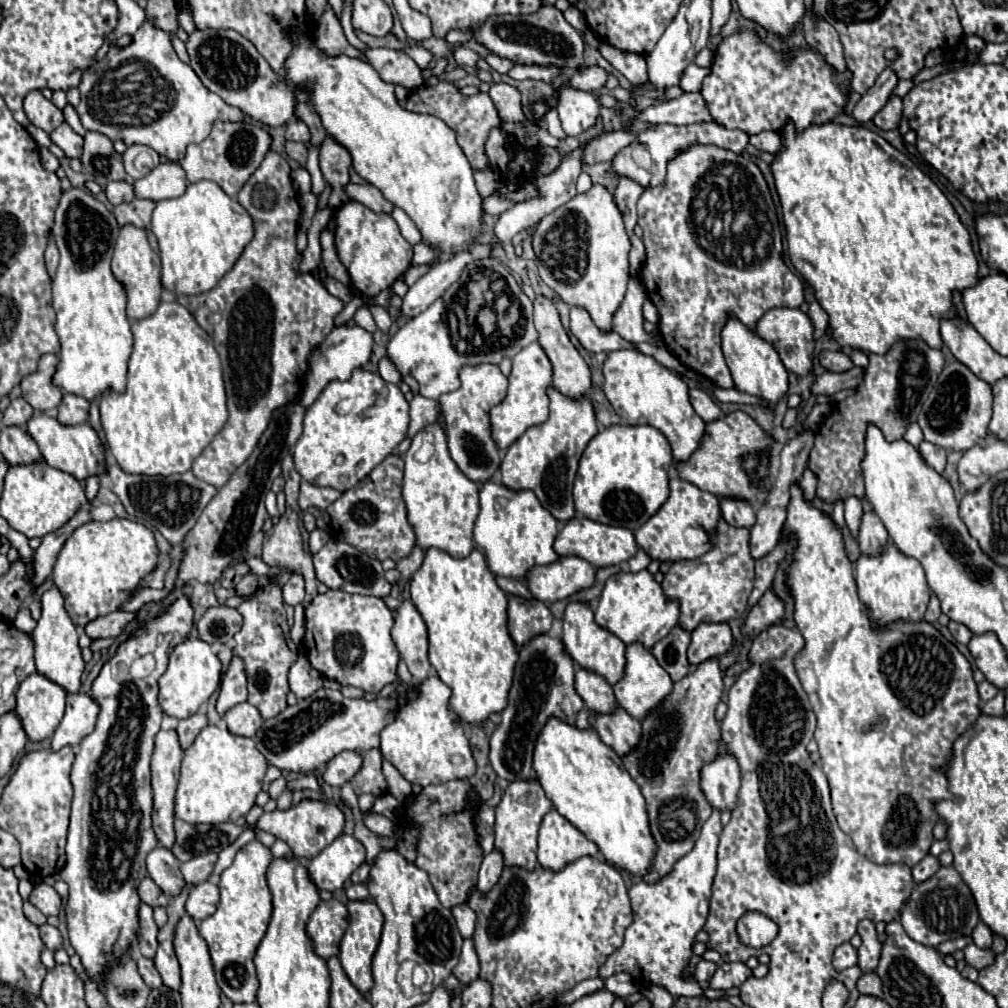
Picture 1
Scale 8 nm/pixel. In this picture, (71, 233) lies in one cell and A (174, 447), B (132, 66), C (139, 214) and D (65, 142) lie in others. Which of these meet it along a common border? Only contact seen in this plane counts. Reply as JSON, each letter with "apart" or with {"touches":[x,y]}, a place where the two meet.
{"A":{"touches":[126,366]},"B":"apart","C":{"touches":[115,219]},"D":"apart"}

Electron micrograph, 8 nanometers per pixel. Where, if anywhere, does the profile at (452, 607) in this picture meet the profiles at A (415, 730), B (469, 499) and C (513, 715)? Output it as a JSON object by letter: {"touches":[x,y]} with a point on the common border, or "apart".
{"A":{"touches":[449,699]},"B":{"touches":[450,554]},"C":{"touches":[512,680]}}

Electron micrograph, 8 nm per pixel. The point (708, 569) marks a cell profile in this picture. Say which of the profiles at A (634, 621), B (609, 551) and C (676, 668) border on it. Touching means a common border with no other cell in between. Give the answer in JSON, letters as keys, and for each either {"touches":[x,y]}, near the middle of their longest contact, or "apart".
{"A":{"touches":[672,598]},"B":"apart","C":{"touches":[684,628]}}

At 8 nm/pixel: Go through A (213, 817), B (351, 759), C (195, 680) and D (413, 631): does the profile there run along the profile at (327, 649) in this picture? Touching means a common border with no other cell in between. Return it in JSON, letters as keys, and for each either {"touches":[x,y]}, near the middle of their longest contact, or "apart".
{"A":"apart","B":"apart","C":"apart","D":{"touches":[392,638]}}

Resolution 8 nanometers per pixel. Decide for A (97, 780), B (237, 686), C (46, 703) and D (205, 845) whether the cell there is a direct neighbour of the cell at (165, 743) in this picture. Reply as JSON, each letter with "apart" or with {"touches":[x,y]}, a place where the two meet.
{"A":{"touches":[152,788]},"B":"apart","C":"apart","D":{"touches":[174,834]}}

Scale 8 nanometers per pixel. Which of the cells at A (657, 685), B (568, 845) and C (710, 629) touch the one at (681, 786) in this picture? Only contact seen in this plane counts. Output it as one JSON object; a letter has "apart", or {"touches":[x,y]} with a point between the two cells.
{"A":{"touches":[659,703]},"B":"apart","C":{"touches":[708,658]}}

